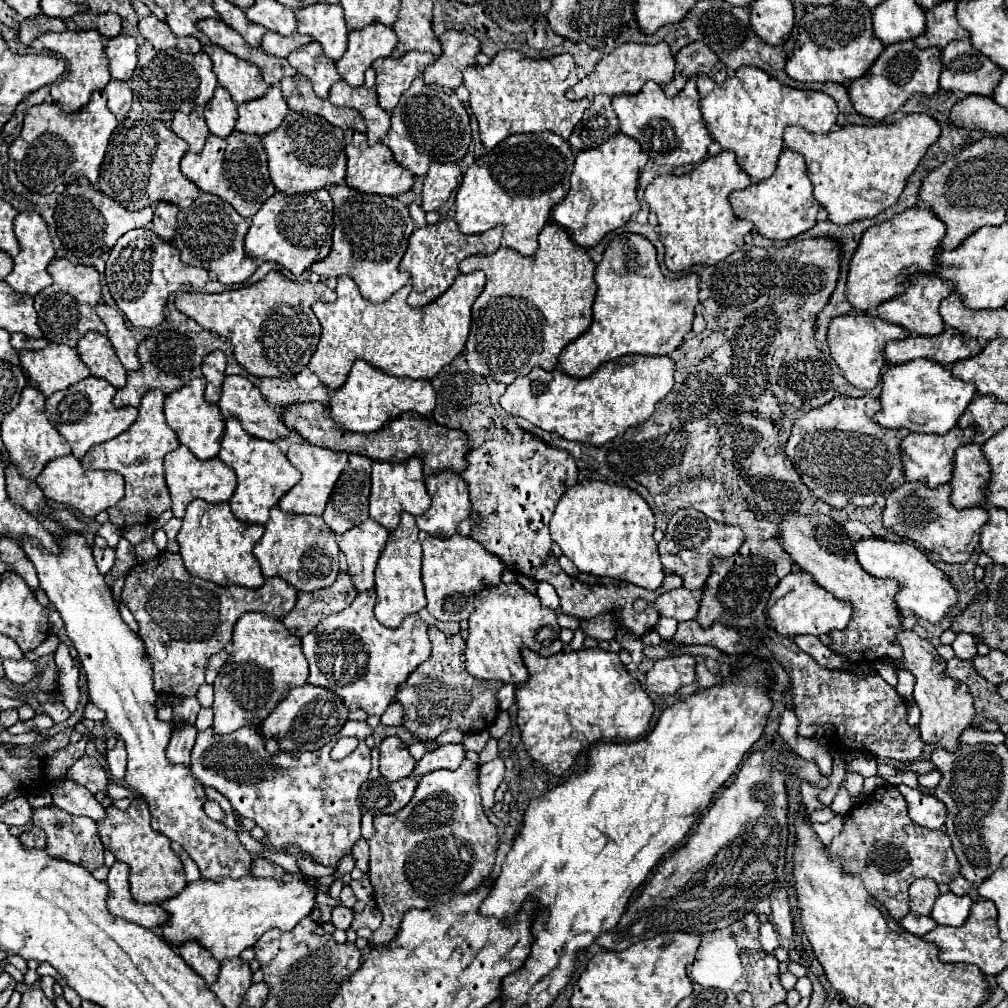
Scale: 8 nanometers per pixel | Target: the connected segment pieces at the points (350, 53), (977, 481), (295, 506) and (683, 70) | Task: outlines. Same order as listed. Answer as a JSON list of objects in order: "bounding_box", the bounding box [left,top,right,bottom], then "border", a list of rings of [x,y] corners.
[{"bounding_box":[335,24,397,86],"border":[[[371,24],[363,30],[349,30],[347,38],[347,50],[335,62],[335,66],[349,86],[361,86],[365,70],[377,58],[389,56],[397,44],[393,28],[383,24]]]},{"bounding_box":[951,444,989,508],"border":[[[965,444],[957,448],[953,458],[951,504],[955,508],[979,506],[983,500],[983,488],[989,482],[989,462],[985,460],[981,446]]]},{"bounding_box":[279,442,349,516],"border":[[[303,442],[303,444],[291,444],[287,450],[287,458],[301,472],[301,480],[279,500],[279,508],[289,514],[317,514],[317,516],[321,516],[325,510],[325,504],[329,500],[329,494],[347,464],[349,454]]]},{"bounding_box":[663,42,727,96],"border":[[[691,42],[691,44],[683,46],[677,52],[675,62],[677,62],[675,76],[663,88],[665,94],[669,94],[669,96],[675,96],[677,92],[681,92],[683,86],[687,84],[687,80],[697,74],[707,74],[715,82],[723,82],[727,78],[725,64],[715,56],[715,52],[711,52],[711,48],[707,44],[701,44],[701,42]]]}]

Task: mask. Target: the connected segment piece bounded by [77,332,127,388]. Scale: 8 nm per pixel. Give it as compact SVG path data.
M87 332L79 344L77 344L79 358L89 366L91 376L105 378L115 388L125 386L127 370L119 362L117 354L113 352L113 346L109 344L109 338L99 332Z

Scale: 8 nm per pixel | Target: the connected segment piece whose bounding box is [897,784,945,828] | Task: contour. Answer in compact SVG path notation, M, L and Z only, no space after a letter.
M899 784L897 788L909 806L909 816L913 822L927 828L941 828L945 824L945 804L941 804L941 800L905 784Z

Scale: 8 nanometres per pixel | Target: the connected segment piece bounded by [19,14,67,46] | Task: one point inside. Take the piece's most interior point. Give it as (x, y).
(30, 28)

